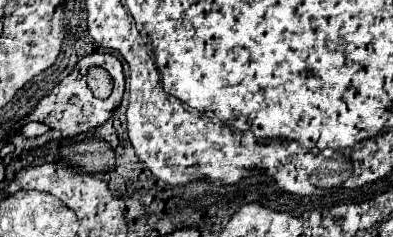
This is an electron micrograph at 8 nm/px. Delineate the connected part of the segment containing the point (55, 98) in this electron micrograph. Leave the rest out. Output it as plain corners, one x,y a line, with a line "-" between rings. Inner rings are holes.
92,54
92,56
86,56
82,58
76,68
60,82
60,86
56,86
52,90
50,96
42,98
42,102
36,106
36,110
26,118
26,122
44,122
50,130
46,132
46,140
68,140
68,138
76,138
78,134
84,134
92,128
98,128
102,126
110,116
112,112
120,106
122,102
122,94
124,94
124,74
122,74
122,64
116,56
112,54
-
92,66
98,66
98,68
104,68
108,71
108,74
114,74
114,92
110,98
106,100
98,100
92,96
88,84
86,84
86,76
88,76
88,70

